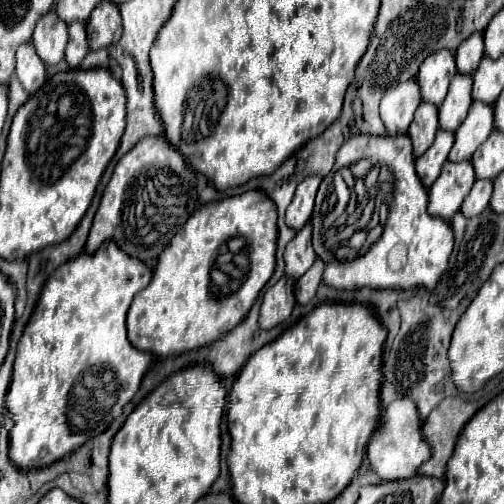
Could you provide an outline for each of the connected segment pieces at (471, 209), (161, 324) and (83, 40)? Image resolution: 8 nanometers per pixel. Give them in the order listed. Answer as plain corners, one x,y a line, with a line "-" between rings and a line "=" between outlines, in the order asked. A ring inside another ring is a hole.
477,179
471,193
465,197
463,205
461,205
461,213
465,217
475,217
479,213
483,213
489,205
489,197
493,191
493,181
489,179
=
247,191
243,195
203,205
191,215
191,221
183,225
183,237
173,237
171,245
163,249
151,283
133,299
127,311
129,341
139,351
149,351
157,357
171,357
211,345
225,337
233,327
241,323
273,275
275,241
277,213
275,205
271,205
271,199
263,191
=
71,23
69,25
69,43
65,49
65,61
71,69
77,69
77,65
85,59
89,47
87,47
87,31
85,23

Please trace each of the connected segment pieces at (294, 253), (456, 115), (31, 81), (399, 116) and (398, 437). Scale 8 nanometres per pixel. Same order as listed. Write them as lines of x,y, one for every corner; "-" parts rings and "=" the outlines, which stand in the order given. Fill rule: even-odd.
305,225
291,239
291,245
285,249
285,275
299,279
315,261
315,251
311,245
311,225
=
457,73
455,81
449,85
447,99
439,107
439,127
445,131
455,131
467,117
471,103
471,77
=
25,43
17,49
17,77
27,93
35,93
47,79
45,65
31,43
=
413,79
397,85
395,89
389,89
381,99
381,119
387,127
387,135
407,133
419,103
421,93
=
405,397
393,401
387,409
383,409
381,425
373,433
367,445
367,461
371,469
383,479
383,481
395,481
395,479
407,479
417,473
417,467
431,457
431,449
425,443
421,435
421,421
419,413
415,409
415,403

